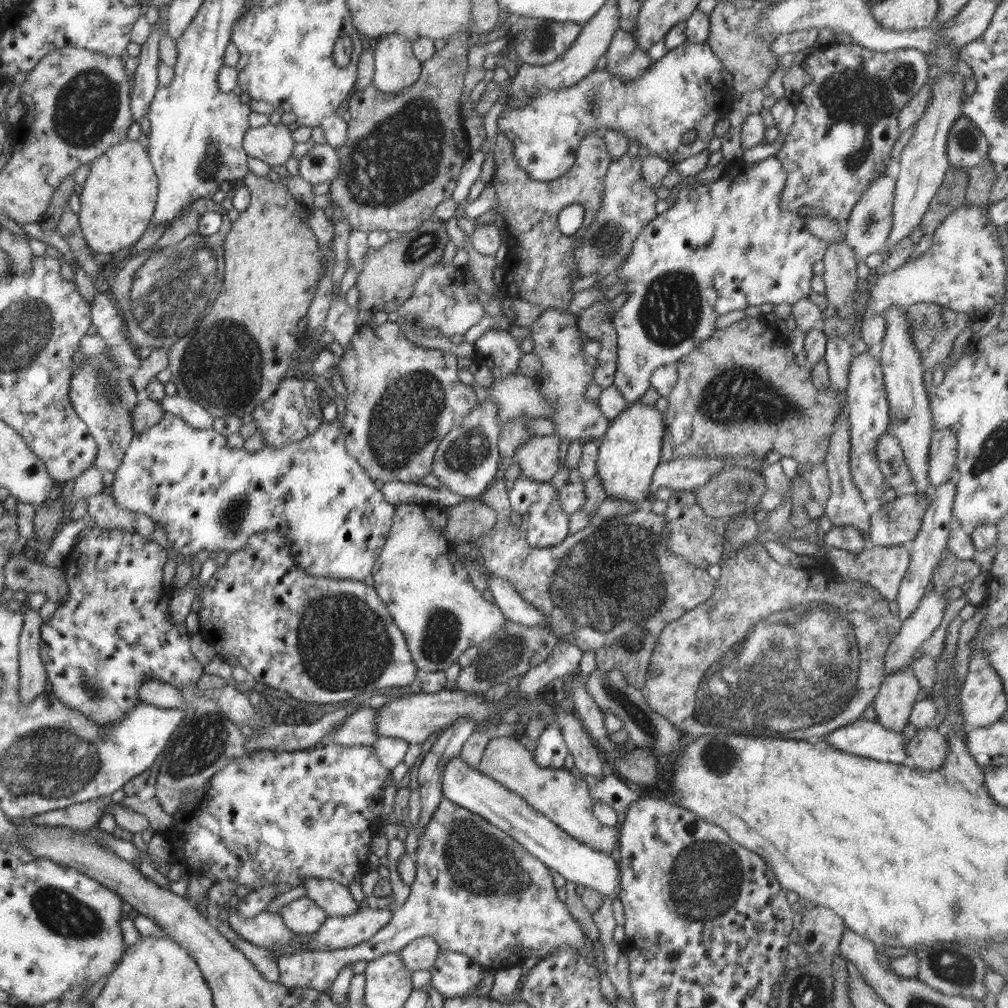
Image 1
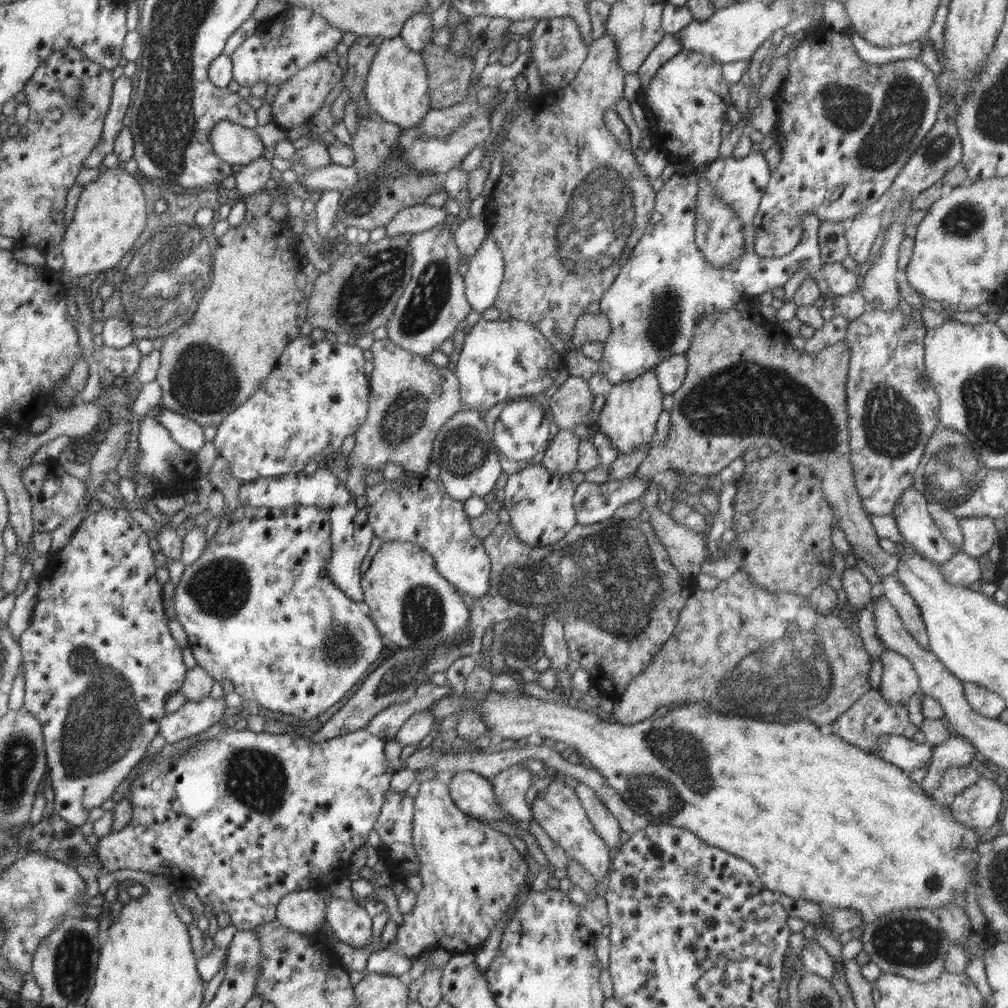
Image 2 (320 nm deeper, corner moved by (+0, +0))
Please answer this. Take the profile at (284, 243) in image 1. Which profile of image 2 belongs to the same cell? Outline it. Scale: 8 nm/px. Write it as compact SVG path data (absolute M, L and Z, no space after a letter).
M257 191L245 200L246 216L242 223L238 226L232 226L224 236L219 238L218 244L214 250L214 272L211 273L212 284L210 288L202 294L202 300L198 304L196 312L192 315L192 322L187 322L185 325L178 327L171 333L168 333L164 338L164 343L159 350L160 367L157 373L156 382L162 387L161 402L164 408L181 414L182 416L203 425L204 427L219 425L234 409L241 407L244 401L258 390L262 381L270 376L270 372L276 368L278 358L282 356L286 345L300 335L300 326L307 321L307 298L303 292L298 290L296 286L296 275L298 271L303 272L303 266L300 259L303 257L303 252L307 247L307 240L300 237L287 226L286 220L278 222L272 220L268 215L270 205L274 202L274 198L266 191Z

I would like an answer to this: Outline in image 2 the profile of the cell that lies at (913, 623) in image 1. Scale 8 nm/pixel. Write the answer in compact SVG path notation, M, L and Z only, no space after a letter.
M960 550L948 562L938 564L938 566L939 571L949 583L970 586L976 580L981 580L982 571L980 571L978 564L979 559Z

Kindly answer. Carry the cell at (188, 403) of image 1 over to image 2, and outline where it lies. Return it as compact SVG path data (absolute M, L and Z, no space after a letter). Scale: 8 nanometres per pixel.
M168 409L157 410L155 417L184 450L197 453L205 445L203 425Z

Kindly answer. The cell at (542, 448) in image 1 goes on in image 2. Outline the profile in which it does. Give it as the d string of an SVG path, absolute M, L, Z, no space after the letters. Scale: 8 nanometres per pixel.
M560 429L544 452L544 468L561 476L574 472L577 468L579 443L578 436L572 430Z

